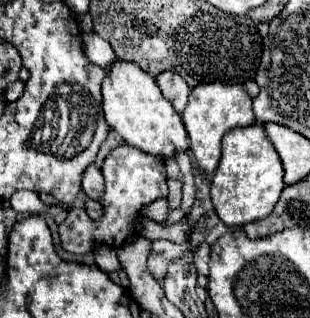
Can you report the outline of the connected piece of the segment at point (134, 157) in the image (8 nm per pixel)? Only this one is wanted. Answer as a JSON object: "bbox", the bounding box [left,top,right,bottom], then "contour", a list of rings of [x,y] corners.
{"bbox":[58,144,168,254],"contour":[[[122,144],[114,148],[102,164],[102,174],[106,180],[106,188],[100,198],[100,204],[104,210],[102,218],[93,221],[87,216],[85,210],[72,208],[68,213],[68,218],[58,226],[60,244],[68,252],[88,254],[96,246],[102,246],[102,244],[110,248],[122,246],[124,242],[128,242],[128,238],[132,240],[136,236],[136,222],[140,220],[140,210],[152,204],[154,200],[168,196],[164,160],[150,156],[146,152],[140,152],[134,146]]]}

